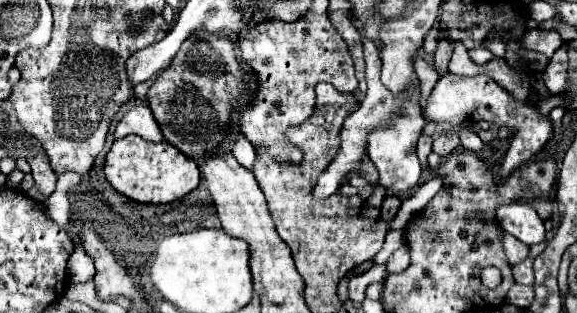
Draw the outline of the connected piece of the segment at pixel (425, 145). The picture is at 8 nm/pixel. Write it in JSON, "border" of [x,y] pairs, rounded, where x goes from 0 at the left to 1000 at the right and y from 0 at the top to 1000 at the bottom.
{"border":[[[731,431],[731,438],[724,444],[724,508],[728,508],[728,527],[731,527],[735,546],[742,546],[742,514],[738,514],[738,508],[742,508],[745,482],[749,482],[749,438]]]}

